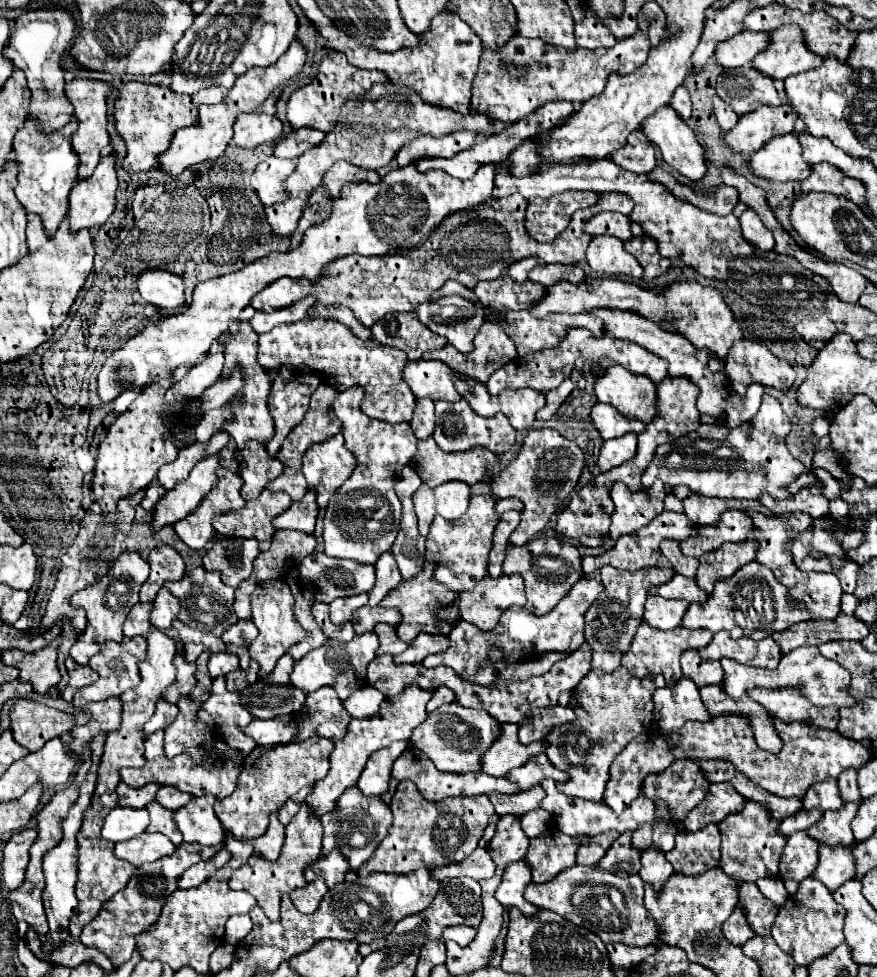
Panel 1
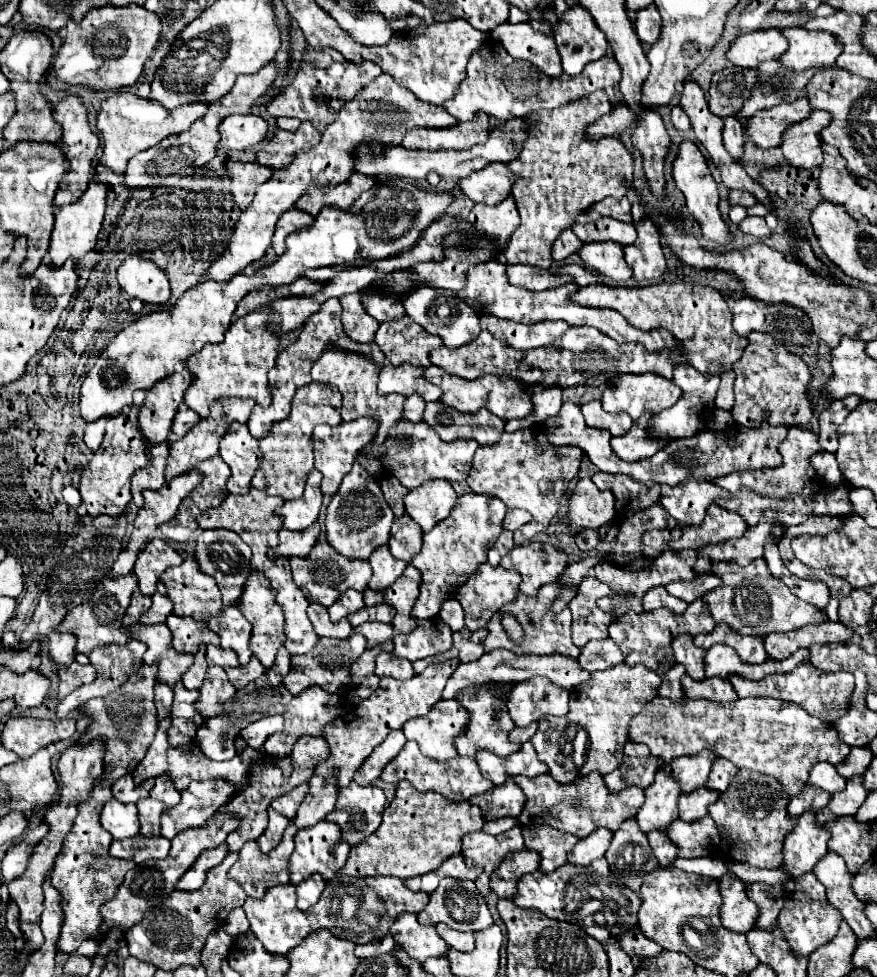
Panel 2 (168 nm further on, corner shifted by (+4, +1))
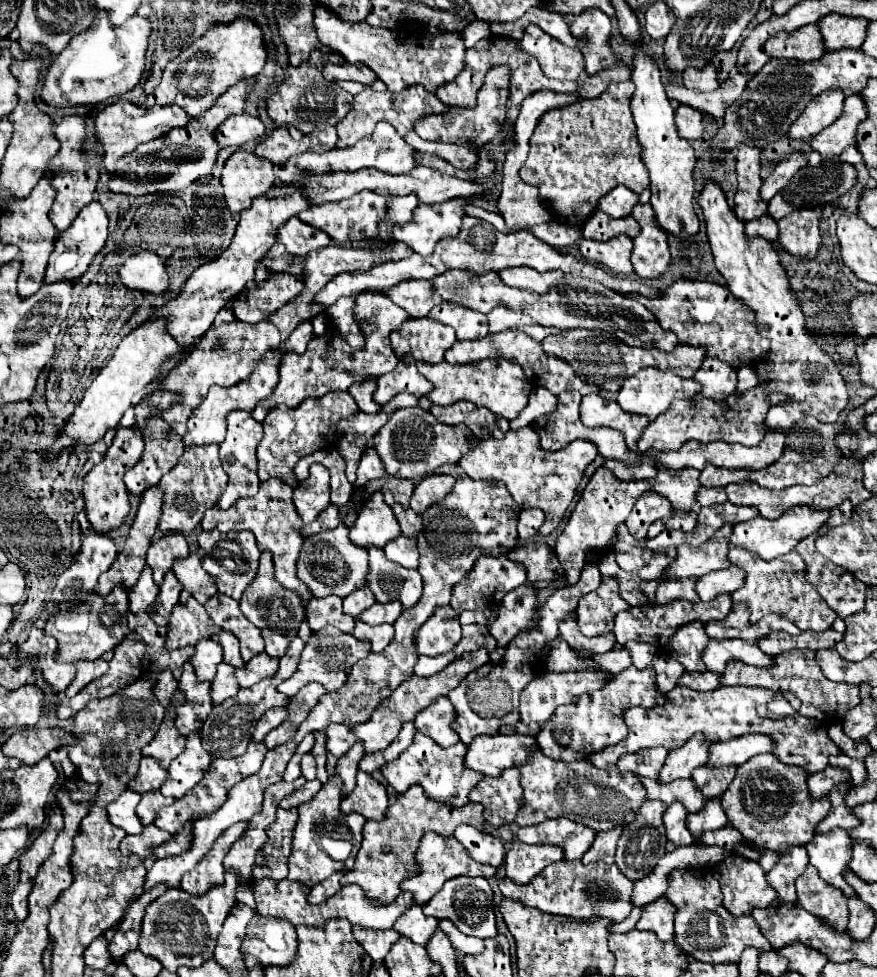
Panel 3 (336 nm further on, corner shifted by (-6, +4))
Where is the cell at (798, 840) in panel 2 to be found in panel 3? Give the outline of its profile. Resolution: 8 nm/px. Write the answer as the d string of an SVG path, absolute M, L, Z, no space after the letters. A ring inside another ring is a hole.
M851 783L839 785L835 791L831 791L827 795L827 799L831 801L831 809L829 809L827 817L815 827L815 833L827 833L835 827L851 831L851 829L855 829L855 825L859 825L859 819L851 813L851 809L847 809L843 805L843 793L847 793L847 789L851 789Z

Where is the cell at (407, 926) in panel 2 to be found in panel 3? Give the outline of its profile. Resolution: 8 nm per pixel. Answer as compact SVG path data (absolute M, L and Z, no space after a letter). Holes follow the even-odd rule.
M415 905L415 909L409 909L407 913L403 913L403 917L399 917L399 921L395 921L393 929L399 931L403 937L411 939L413 943L427 945L433 933L439 929L439 919L427 917L421 905Z

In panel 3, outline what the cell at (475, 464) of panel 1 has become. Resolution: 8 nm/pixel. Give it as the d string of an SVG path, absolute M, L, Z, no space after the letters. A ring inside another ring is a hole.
M419 407L397 409L387 421L387 425L383 425L383 429L379 429L379 433L373 439L373 445L379 457L383 459L387 473L391 477L413 481L431 475L441 465L459 463L459 459L465 457L471 449L475 449L477 443L479 439L469 431L467 425L443 425L429 411L423 411Z

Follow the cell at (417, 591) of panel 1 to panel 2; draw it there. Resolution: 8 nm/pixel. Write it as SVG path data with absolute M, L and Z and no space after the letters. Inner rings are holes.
M409 564L405 568L405 572L401 574L401 578L397 578L389 588L385 588L385 592L373 592L371 588L367 588L363 592L365 596L365 604L369 602L369 606L373 604L391 604L397 614L393 620L393 628L397 634L407 634L413 632L415 628L415 620L411 618L411 608L417 600L417 592L419 592L419 584L421 584L421 576L417 574L417 570Z

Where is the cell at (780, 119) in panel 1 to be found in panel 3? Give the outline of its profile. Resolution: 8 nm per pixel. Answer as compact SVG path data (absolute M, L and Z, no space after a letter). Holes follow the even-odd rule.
M829 89L827 93L817 95L815 101L811 101L805 107L805 111L793 121L793 125L787 133L789 139L809 141L809 137L813 137L815 133L829 127L843 111L843 99L845 99L845 95L839 89Z

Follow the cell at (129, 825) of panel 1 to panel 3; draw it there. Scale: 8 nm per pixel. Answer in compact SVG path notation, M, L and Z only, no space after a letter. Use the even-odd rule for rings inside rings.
M131 789L123 791L113 803L107 805L109 821L111 821L115 827L119 827L119 829L123 829L125 833L129 833L129 835L141 833L143 825L141 825L137 813L135 813L135 807L139 805L139 801L141 801L141 795L139 795L139 793L133 793Z

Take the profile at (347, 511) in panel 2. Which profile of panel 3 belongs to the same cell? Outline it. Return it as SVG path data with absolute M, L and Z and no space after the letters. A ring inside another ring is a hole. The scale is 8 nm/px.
M377 491L357 513L355 523L349 527L349 539L359 547L379 547L387 545L401 535L399 523L393 509L383 501L383 493Z

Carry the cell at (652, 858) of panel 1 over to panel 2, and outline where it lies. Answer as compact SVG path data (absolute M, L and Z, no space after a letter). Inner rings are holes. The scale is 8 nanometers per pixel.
M649 832L647 838L649 838L649 844L655 852L655 858L663 866L671 864L677 858L677 848L673 848L673 842L669 840L669 836L665 836L665 832Z

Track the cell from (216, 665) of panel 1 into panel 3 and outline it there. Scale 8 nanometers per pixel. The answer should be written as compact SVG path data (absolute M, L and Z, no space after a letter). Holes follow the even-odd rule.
M219 631L219 633L215 635L215 641L223 647L223 661L225 661L225 663L229 663L229 665L233 665L233 667L243 667L243 665L245 665L243 657L241 657L241 653L239 653L239 641L237 641L235 637L231 637L231 633Z

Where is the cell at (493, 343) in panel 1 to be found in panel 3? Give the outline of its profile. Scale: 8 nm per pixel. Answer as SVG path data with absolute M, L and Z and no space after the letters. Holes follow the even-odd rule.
M501 331L501 333L487 335L487 337L475 339L475 341L455 341L455 345L451 349L447 349L445 359L453 365L477 363L477 361L483 361L483 359L505 359L505 361L521 365L529 381L547 387L555 395L559 395L563 391L577 391L581 395L597 391L595 385L589 385L589 383L581 381L577 377L577 373L571 369L571 365L567 365L567 361L563 361L559 357L547 357L537 341L533 341L531 337L527 337L525 333L519 333L519 331Z

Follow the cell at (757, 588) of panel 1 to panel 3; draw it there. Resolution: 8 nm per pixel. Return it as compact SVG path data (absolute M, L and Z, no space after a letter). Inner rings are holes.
M733 549L729 553L729 561L745 571L745 585L731 593L731 601L747 603L751 609L751 623L757 623L765 615L781 615L793 621L799 629L813 629L813 631L825 631L833 625L837 613L829 609L829 605L819 597L815 587L805 581L803 571L803 559L797 553L789 553L771 561L763 561L761 557L755 557L753 553L747 553L743 549Z

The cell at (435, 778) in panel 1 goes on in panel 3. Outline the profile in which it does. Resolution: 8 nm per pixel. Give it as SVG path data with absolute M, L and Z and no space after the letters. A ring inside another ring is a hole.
M417 733L415 741L409 745L409 749L403 751L395 759L395 763L383 765L381 773L389 781L389 785L399 793L407 791L411 785L421 785L427 797L441 801L441 803L455 805L455 807L463 807L469 803L471 789L485 777L483 773L477 773L477 771L465 767L465 755L467 755L467 745L463 745L463 743L443 749L431 737Z

